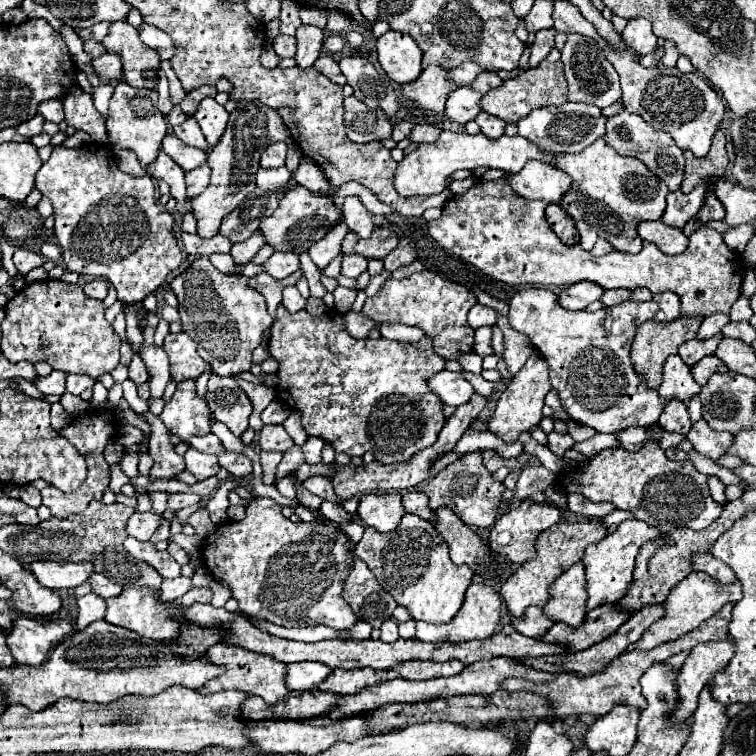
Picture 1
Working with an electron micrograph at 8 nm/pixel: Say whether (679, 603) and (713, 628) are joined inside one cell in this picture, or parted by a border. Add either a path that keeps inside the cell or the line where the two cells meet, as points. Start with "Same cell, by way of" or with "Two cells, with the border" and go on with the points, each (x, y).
Two cells, with the border (650, 650), (665, 642), (677, 640), (677, 638), (700, 628), (700, 625), (705, 620), (717, 614), (725, 604), (731, 603), (734, 605)

